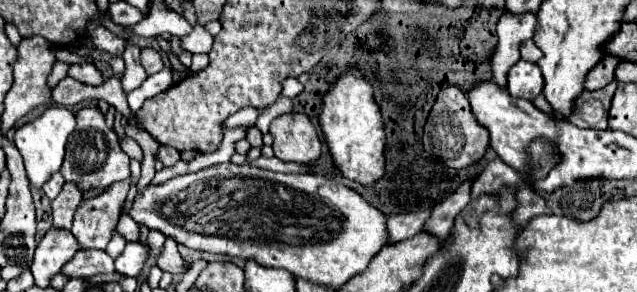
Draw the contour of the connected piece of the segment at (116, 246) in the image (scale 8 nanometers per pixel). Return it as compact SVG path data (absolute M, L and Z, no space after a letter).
M114 230L112 240L110 240L110 244L106 246L106 252L108 252L112 258L116 258L116 256L118 256L118 254L124 250L124 246L126 246L124 236L120 236L120 232L118 232L118 230Z

